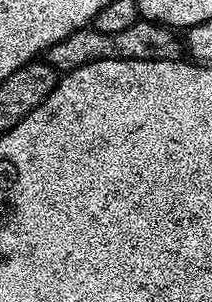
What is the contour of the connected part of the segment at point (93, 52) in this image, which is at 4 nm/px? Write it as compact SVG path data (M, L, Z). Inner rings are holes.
M140 19L130 29L122 29L122 33L98 33L95 29L85 29L70 33L62 41L58 41L47 52L47 62L57 72L73 71L87 63L106 61L107 59L179 59L182 55L182 39L171 27L152 23L149 19Z

